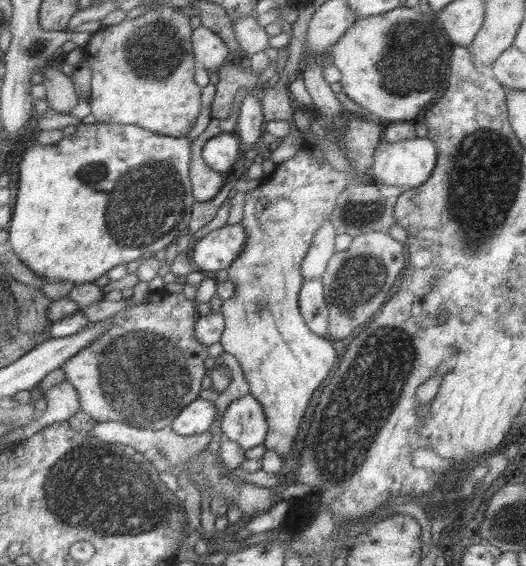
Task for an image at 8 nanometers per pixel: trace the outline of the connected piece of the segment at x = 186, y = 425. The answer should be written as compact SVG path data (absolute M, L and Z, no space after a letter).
M195 399L186 406L171 423L171 428L178 434L189 436L204 433L216 419L215 402L206 399Z

